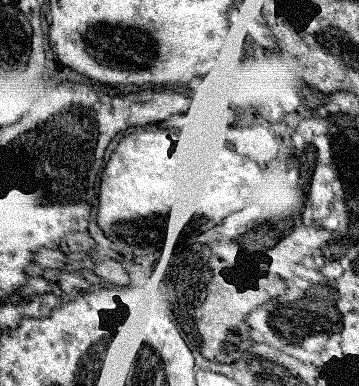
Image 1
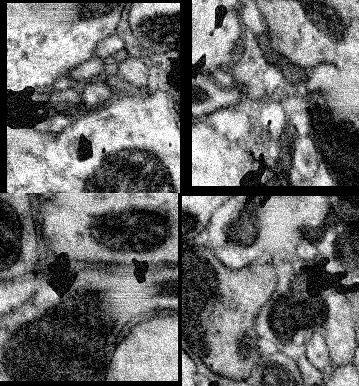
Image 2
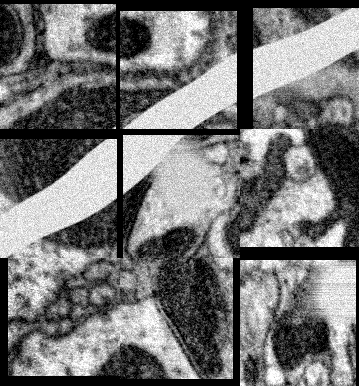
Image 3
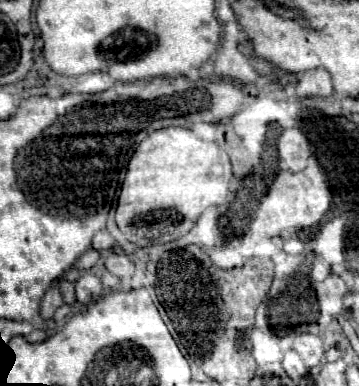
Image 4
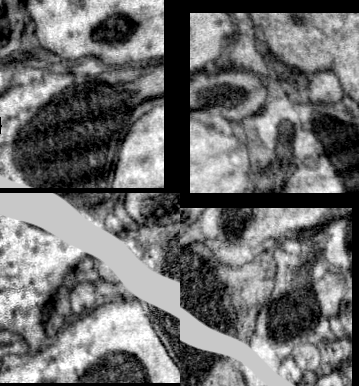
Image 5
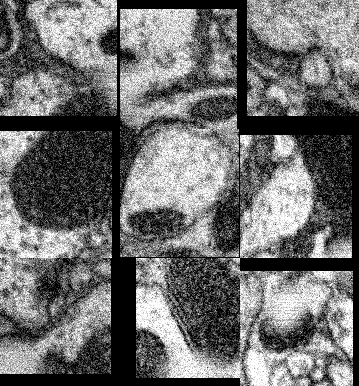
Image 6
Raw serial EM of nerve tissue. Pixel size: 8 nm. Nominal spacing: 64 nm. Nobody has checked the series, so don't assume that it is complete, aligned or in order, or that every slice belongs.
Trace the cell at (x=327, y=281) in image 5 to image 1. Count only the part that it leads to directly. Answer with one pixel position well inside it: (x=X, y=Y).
(x=355, y=332)

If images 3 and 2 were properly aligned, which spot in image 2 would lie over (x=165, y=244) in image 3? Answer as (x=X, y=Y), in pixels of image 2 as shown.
(x=168, y=24)

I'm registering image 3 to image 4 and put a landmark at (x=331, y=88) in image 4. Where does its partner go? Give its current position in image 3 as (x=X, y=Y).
(x=351, y=114)

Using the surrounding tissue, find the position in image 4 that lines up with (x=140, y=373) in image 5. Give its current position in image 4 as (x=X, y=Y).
(x=148, y=365)

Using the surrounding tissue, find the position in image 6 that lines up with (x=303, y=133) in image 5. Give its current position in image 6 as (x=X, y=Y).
(x=285, y=140)

